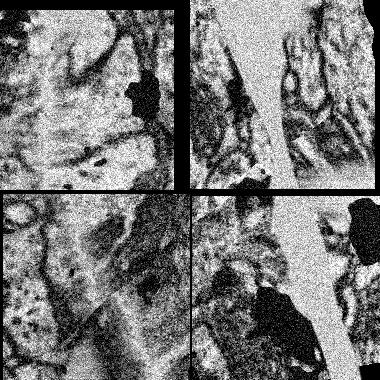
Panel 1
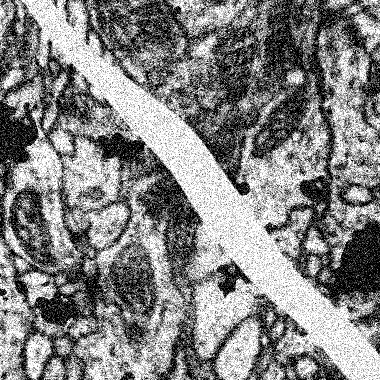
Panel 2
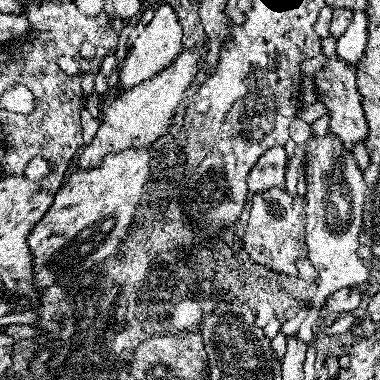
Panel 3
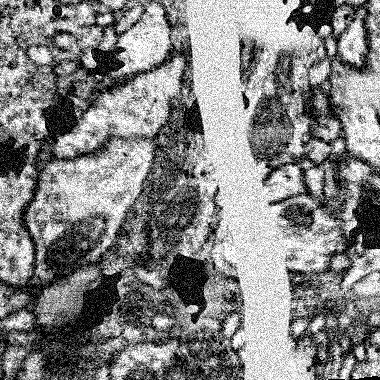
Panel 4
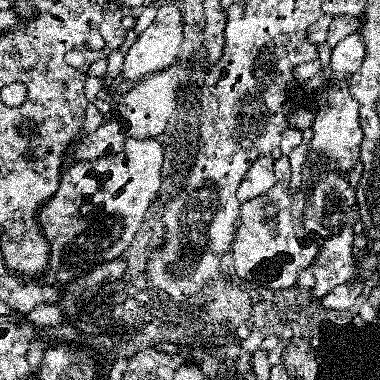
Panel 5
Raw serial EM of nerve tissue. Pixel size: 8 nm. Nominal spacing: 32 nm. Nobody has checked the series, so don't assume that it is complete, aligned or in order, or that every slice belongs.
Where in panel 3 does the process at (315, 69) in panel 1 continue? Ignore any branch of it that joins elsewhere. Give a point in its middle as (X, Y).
(337, 87)

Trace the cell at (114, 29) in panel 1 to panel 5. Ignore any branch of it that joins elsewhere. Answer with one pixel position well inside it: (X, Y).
(157, 47)

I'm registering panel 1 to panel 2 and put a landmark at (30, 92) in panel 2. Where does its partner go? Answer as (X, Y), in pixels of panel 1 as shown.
(371, 270)

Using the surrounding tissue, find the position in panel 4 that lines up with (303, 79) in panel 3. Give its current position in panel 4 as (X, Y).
(314, 90)

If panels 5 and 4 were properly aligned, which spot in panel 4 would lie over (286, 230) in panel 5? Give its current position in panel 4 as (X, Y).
(322, 225)

